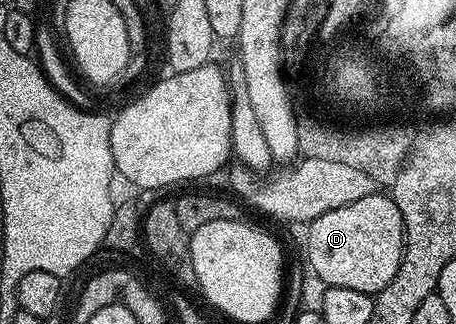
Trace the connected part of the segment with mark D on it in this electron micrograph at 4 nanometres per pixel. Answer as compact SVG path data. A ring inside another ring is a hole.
M376 193L353 205L341 205L341 209L312 219L306 231L307 263L327 287L357 289L357 293L374 297L393 281L393 273L401 265L403 218L390 194Z

